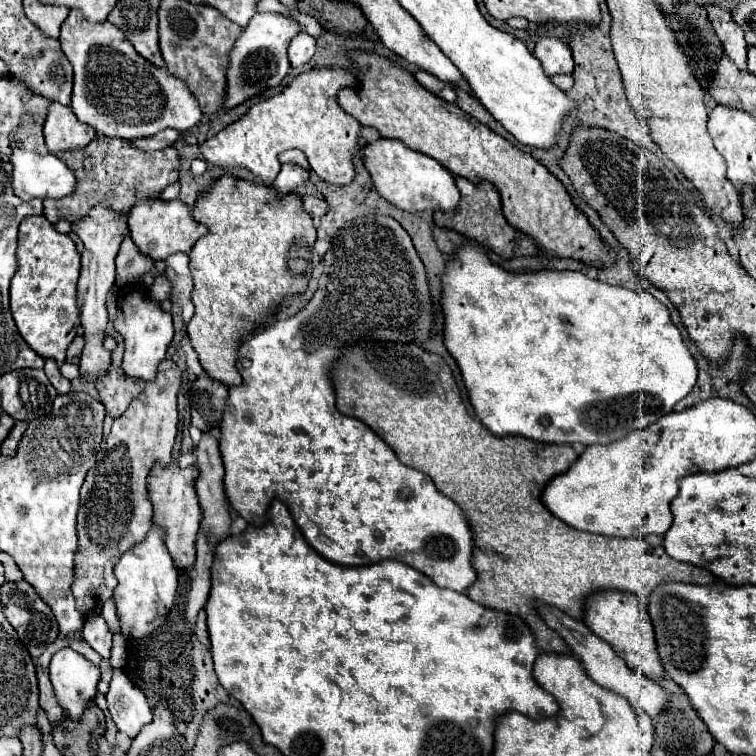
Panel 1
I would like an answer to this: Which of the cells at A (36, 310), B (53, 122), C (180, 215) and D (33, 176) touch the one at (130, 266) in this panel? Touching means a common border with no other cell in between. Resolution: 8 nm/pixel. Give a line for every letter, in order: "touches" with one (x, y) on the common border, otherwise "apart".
A: apart
B: apart
C: touches (138, 249)
D: apart

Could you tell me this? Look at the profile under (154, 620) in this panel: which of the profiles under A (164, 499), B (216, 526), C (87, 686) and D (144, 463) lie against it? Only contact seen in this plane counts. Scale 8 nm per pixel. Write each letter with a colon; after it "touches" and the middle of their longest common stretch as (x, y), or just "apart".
A: touches (166, 547)
B: apart
C: apart
D: touches (121, 556)

